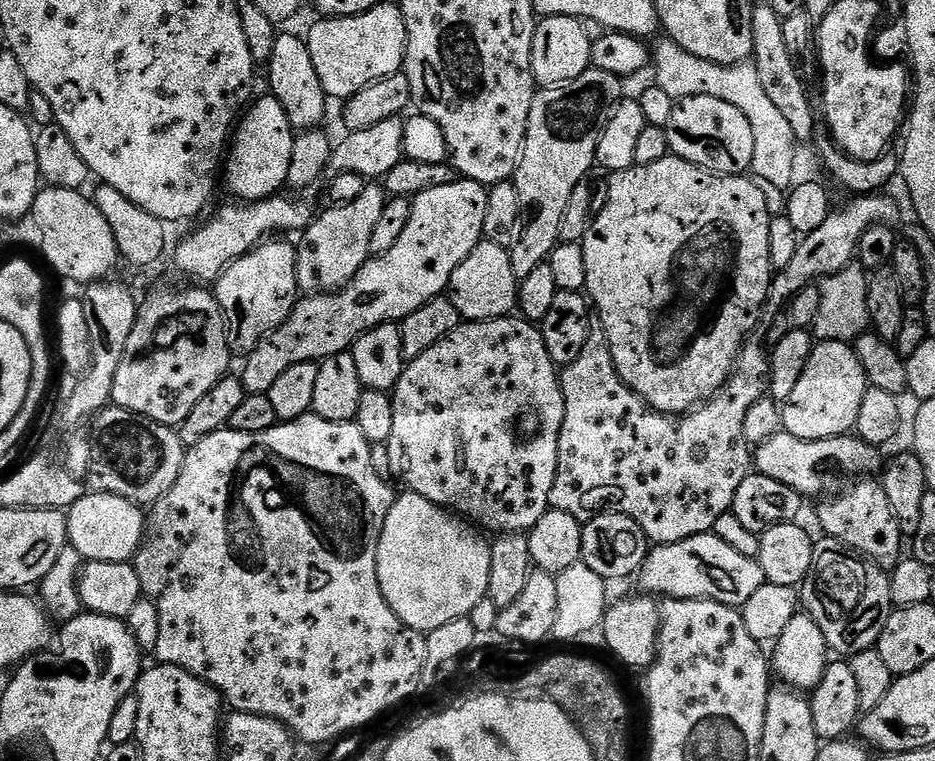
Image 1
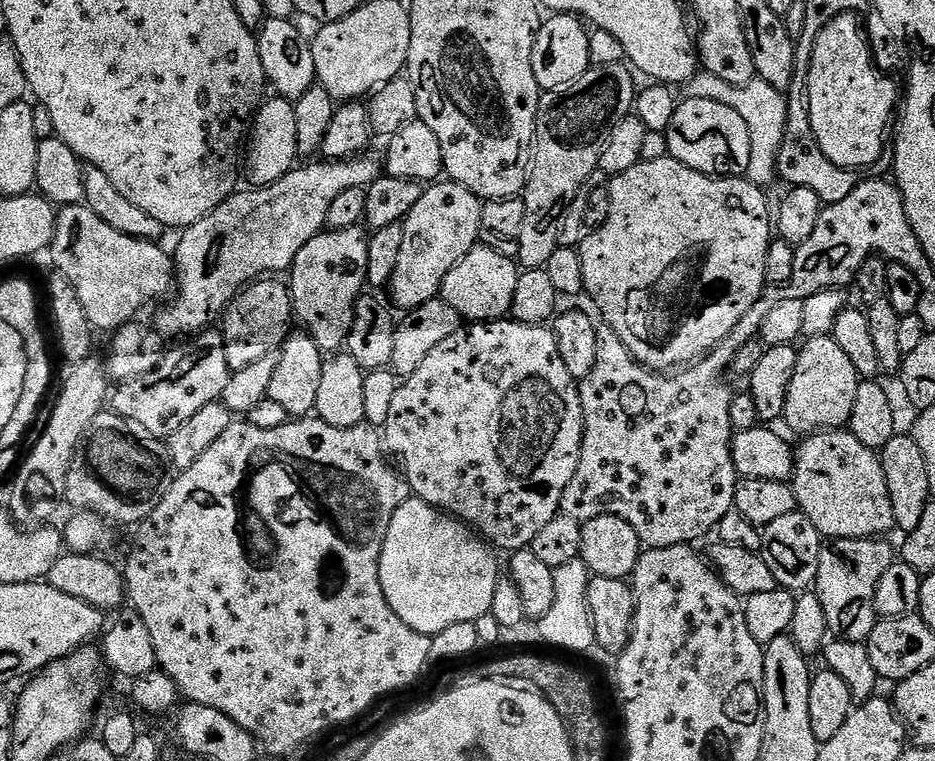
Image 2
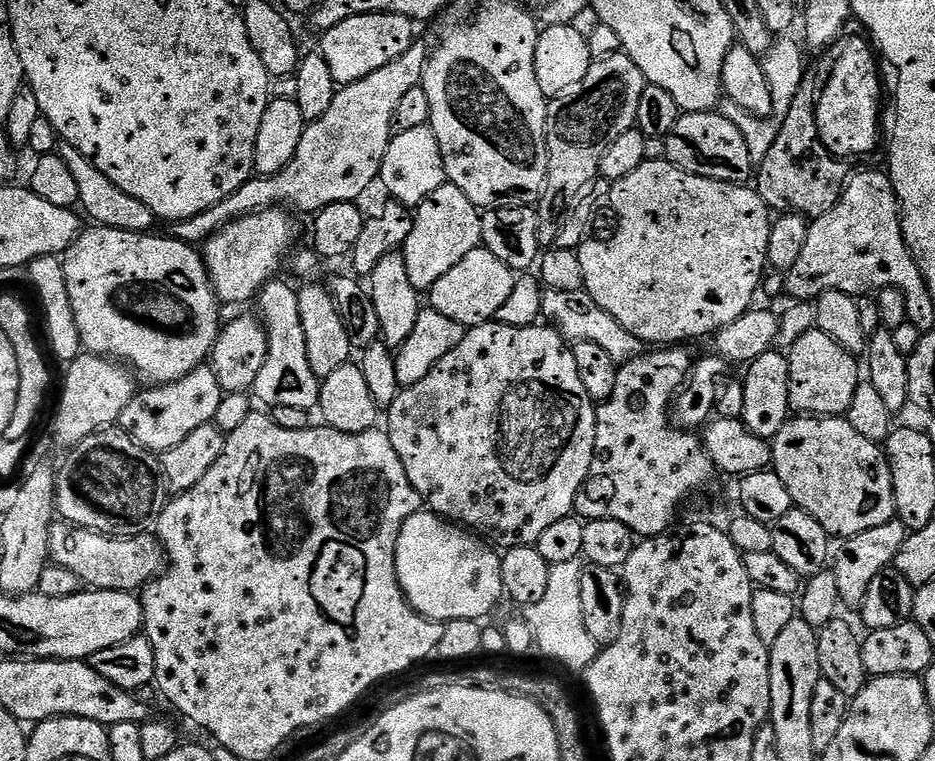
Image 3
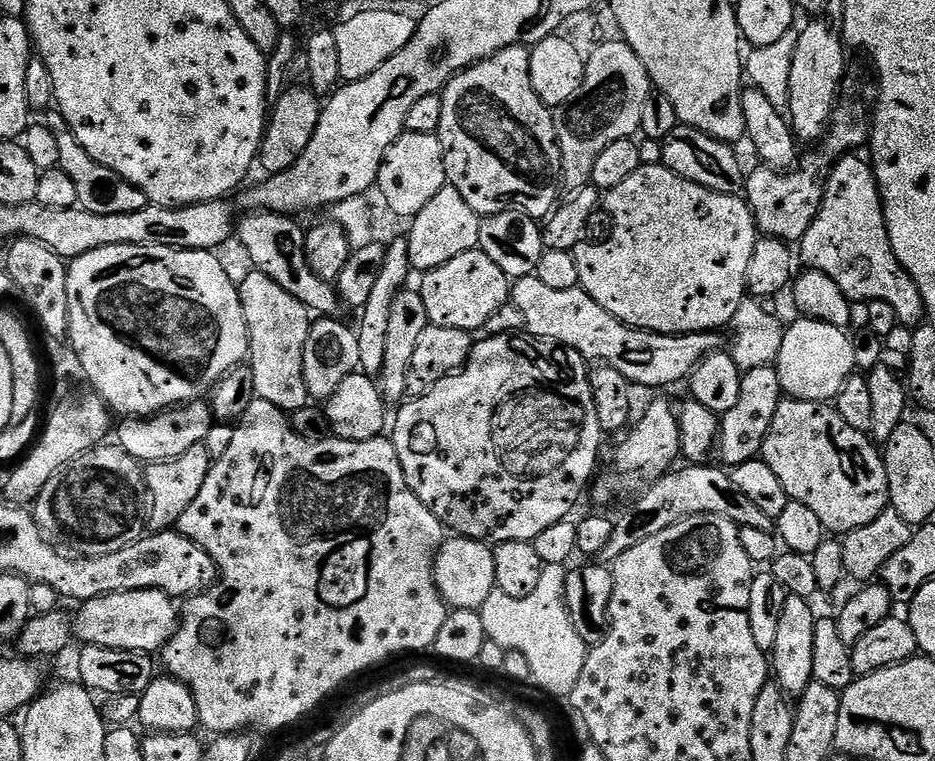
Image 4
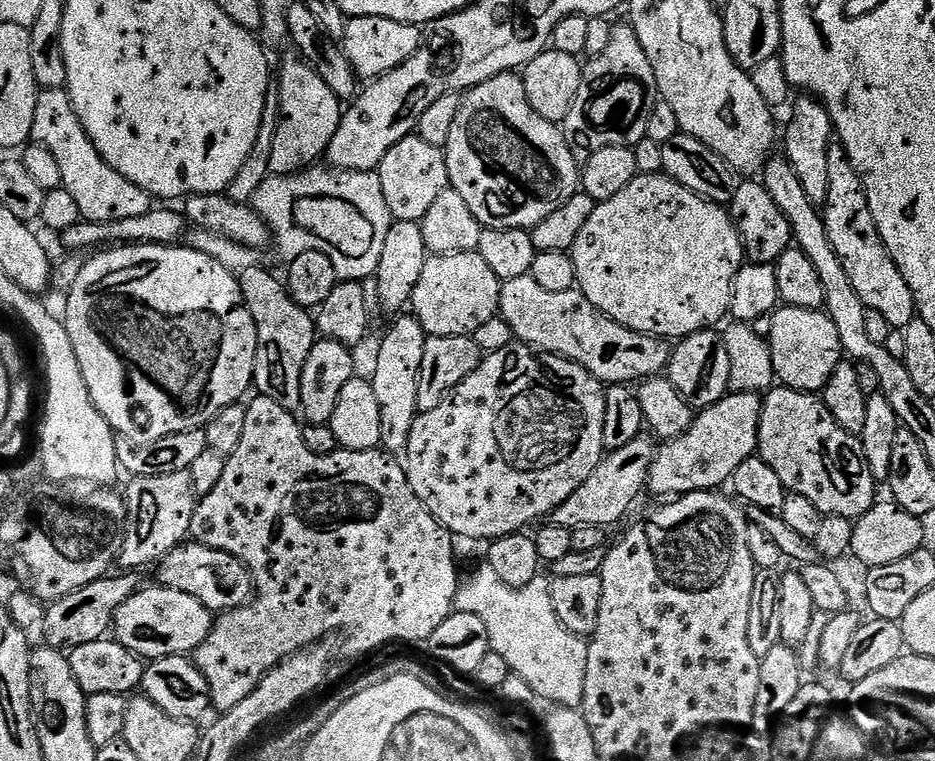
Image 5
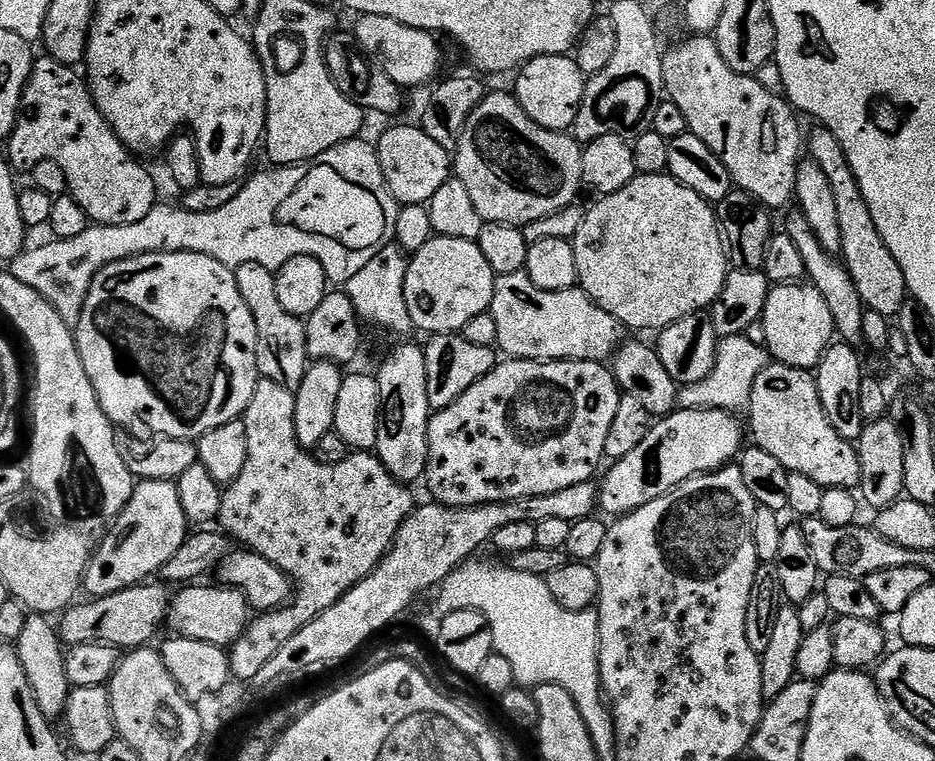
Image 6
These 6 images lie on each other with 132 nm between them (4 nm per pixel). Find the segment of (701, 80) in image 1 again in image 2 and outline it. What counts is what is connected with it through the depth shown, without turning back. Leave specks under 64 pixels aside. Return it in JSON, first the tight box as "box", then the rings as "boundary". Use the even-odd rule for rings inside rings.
{"box":[710,76,788,186],"boundary":[[[712,76],[710,82],[712,83],[712,89],[710,89],[712,100],[722,102],[722,106],[730,106],[734,110],[738,110],[742,122],[746,122],[746,126],[750,130],[750,166],[746,173],[747,179],[761,186],[777,183],[778,150],[784,141],[786,114],[788,113],[785,93],[759,78],[743,86],[731,84],[717,76]]]}

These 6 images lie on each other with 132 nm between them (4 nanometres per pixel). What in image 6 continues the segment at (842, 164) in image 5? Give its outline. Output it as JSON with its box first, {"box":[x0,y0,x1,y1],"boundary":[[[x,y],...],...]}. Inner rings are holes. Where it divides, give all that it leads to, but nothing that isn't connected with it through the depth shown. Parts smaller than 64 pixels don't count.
{"box":[806,126,908,318],"boundary":[[[816,126],[809,136],[807,133],[806,152],[824,171],[830,190],[834,192],[834,206],[838,208],[838,226],[842,226],[842,263],[848,269],[854,286],[858,288],[865,309],[877,312],[885,318],[895,317],[906,303],[908,287],[902,270],[894,262],[894,256],[886,250],[886,244],[882,242],[874,220],[870,218],[860,187],[852,171],[848,169],[846,154],[832,132],[823,126]]]}

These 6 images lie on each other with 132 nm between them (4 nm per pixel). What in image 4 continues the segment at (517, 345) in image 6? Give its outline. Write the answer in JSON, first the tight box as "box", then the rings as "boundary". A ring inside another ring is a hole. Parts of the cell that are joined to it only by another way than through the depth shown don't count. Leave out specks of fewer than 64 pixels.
{"box":[510,274,721,388],"boundary":[[[535,274],[523,276],[515,281],[510,288],[510,302],[518,306],[524,319],[524,328],[527,335],[537,336],[539,340],[553,340],[555,344],[564,344],[568,348],[578,350],[578,354],[584,356],[588,362],[603,362],[614,366],[618,374],[622,374],[634,386],[640,384],[644,388],[664,388],[667,384],[676,384],[679,380],[687,381],[696,369],[712,352],[721,351],[719,331],[710,332],[685,332],[683,336],[664,336],[660,332],[643,332],[640,328],[632,328],[629,324],[623,324],[614,314],[610,314],[590,294],[586,294],[583,288],[577,286],[570,290],[553,290],[543,282],[538,282]]]}

